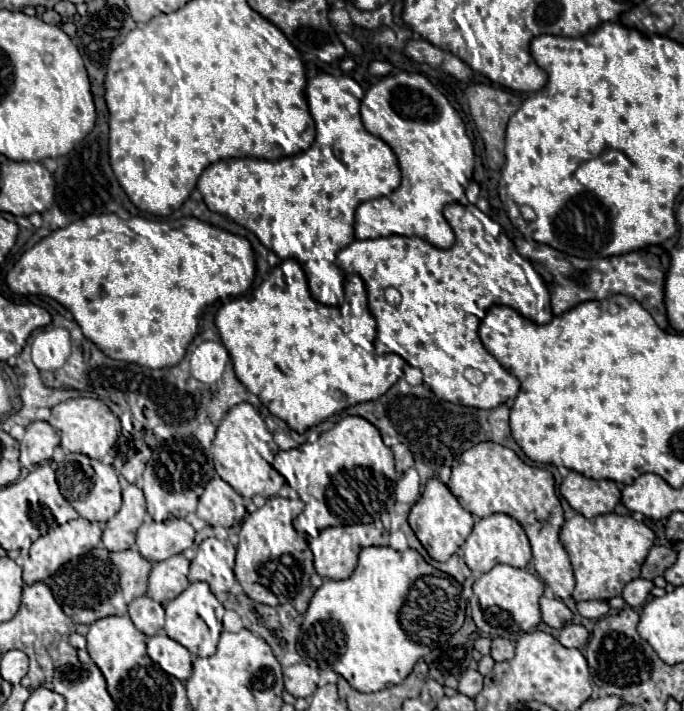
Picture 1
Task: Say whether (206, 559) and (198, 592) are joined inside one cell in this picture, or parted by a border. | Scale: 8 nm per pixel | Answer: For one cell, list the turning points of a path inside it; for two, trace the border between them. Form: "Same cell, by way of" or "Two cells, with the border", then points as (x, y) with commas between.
Two cells, with the border (190, 583), (198, 581), (207, 583), (208, 587), (211, 589), (211, 592), (215, 596), (219, 596), (219, 594), (221, 593), (229, 592), (236, 582)

